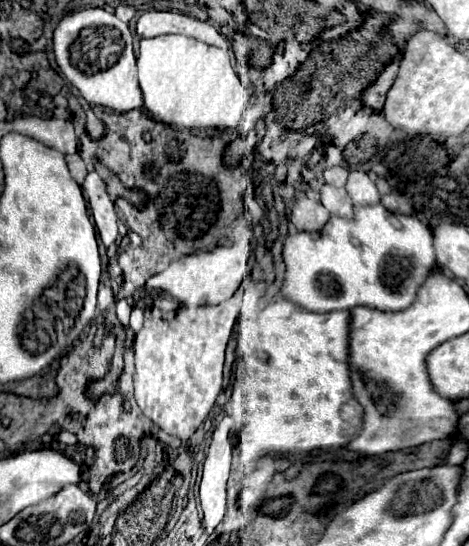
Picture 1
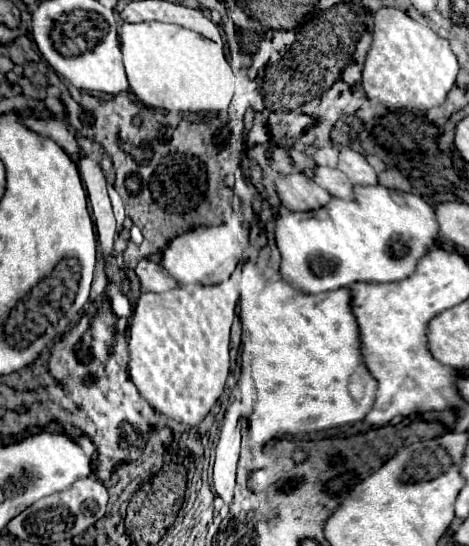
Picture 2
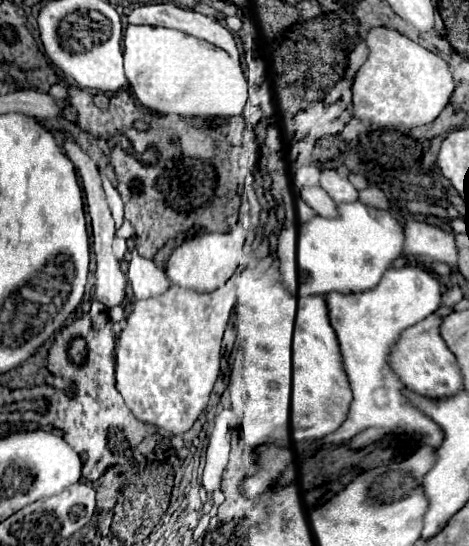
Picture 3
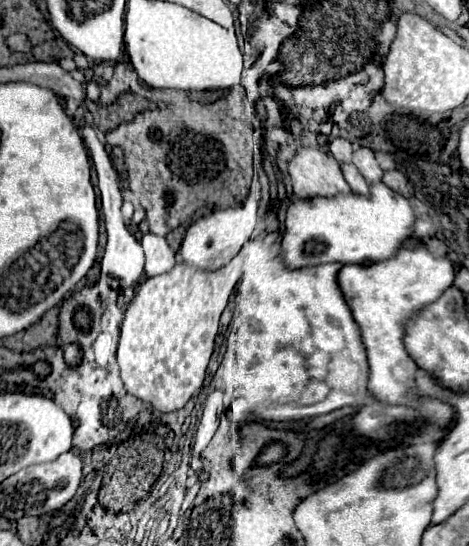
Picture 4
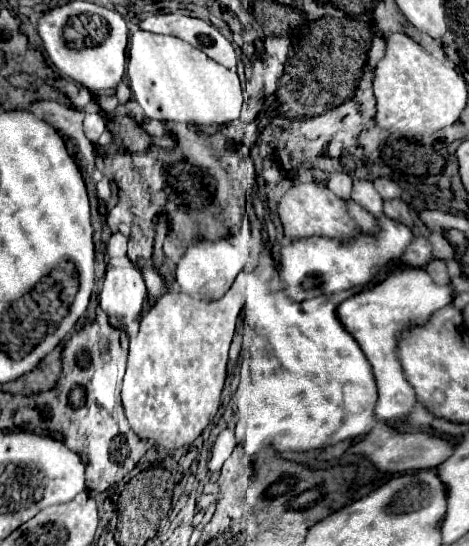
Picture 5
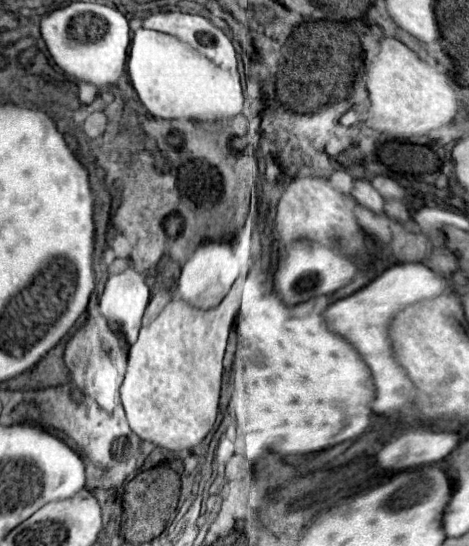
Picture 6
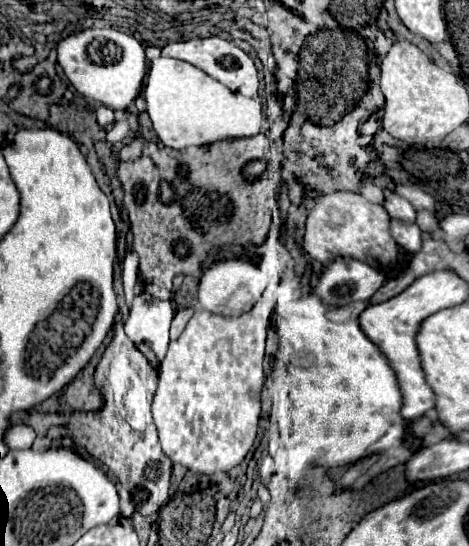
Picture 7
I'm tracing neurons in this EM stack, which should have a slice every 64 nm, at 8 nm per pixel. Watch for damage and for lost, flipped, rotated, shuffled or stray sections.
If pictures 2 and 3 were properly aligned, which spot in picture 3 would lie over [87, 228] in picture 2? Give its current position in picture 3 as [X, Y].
[82, 229]

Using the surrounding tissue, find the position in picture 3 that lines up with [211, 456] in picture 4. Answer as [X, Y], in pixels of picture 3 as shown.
[223, 480]

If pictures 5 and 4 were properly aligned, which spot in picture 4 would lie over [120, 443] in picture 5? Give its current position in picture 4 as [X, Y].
[111, 404]

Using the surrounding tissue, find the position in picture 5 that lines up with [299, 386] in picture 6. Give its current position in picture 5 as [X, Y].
[306, 380]

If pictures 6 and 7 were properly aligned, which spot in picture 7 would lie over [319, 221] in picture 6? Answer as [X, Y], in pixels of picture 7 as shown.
[352, 234]

